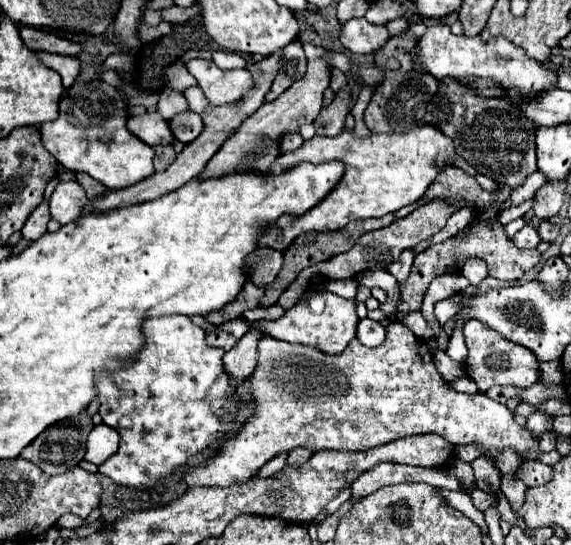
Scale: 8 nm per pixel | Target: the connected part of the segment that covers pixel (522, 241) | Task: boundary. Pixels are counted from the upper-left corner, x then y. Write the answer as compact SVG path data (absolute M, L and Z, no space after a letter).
M524 225L512 239L516 243L518 249L536 249L536 245L540 243L540 237L536 235L536 229L532 225Z

